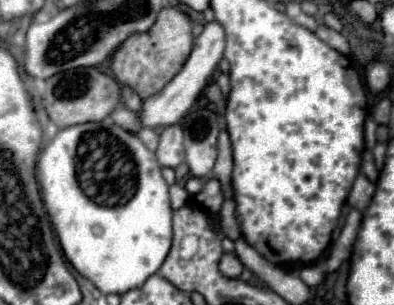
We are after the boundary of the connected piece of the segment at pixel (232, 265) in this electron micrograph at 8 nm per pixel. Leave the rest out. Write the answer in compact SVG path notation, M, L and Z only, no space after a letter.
M224 254L220 260L220 272L226 278L238 278L242 274L244 266L240 264L240 260L234 254Z

